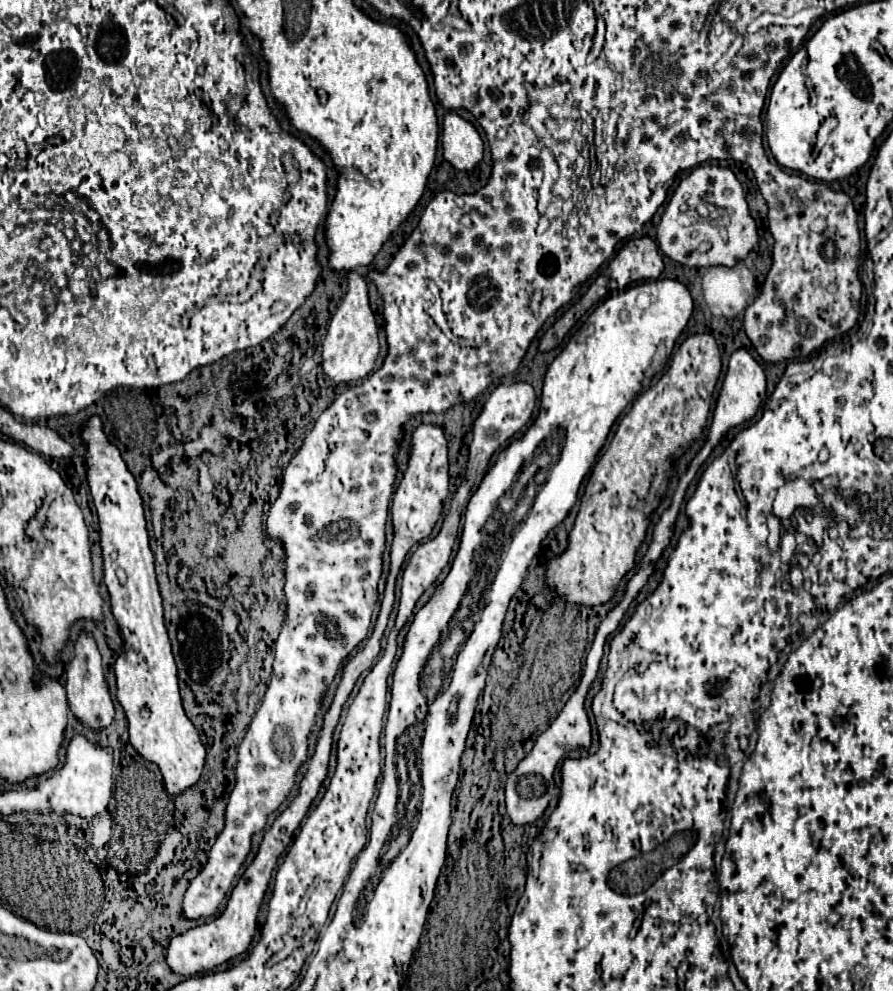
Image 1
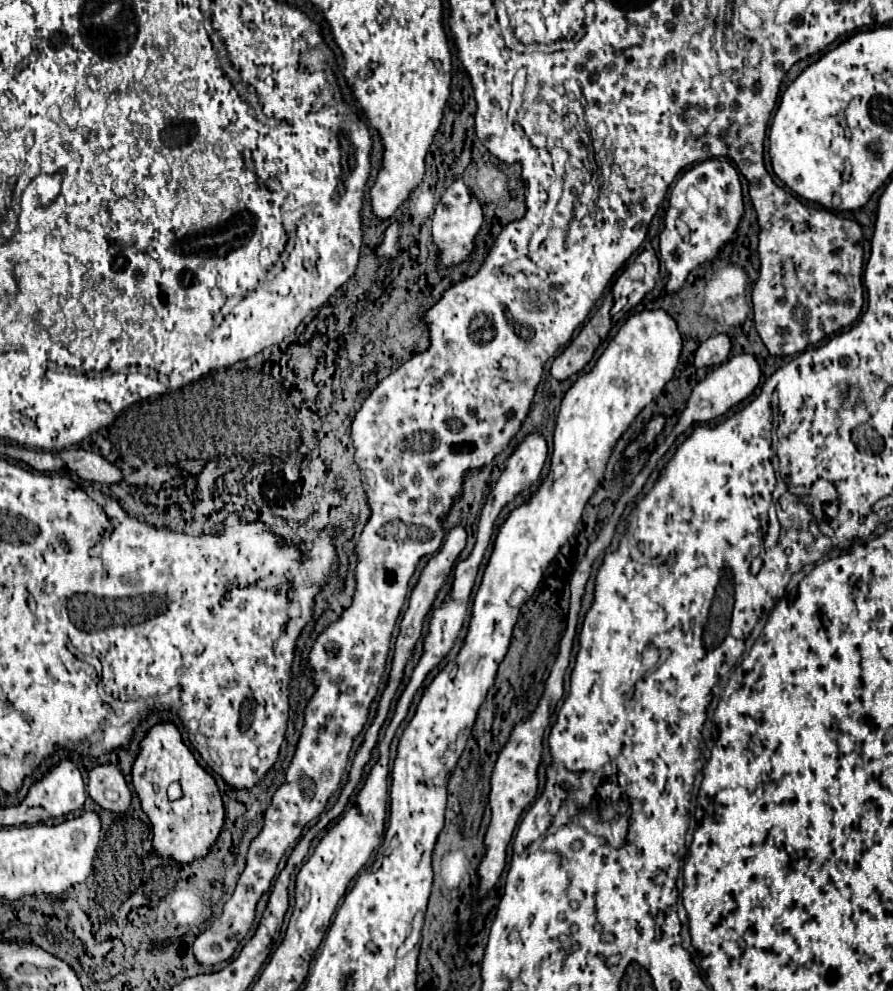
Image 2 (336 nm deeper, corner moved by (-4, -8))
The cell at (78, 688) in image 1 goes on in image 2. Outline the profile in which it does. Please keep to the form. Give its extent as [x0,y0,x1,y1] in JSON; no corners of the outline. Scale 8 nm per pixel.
[89,765,131,813]

